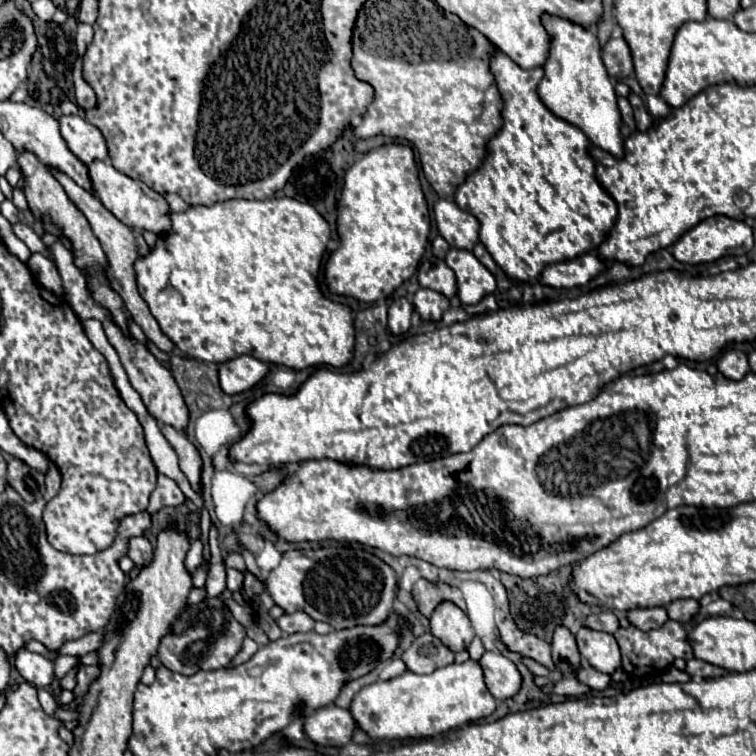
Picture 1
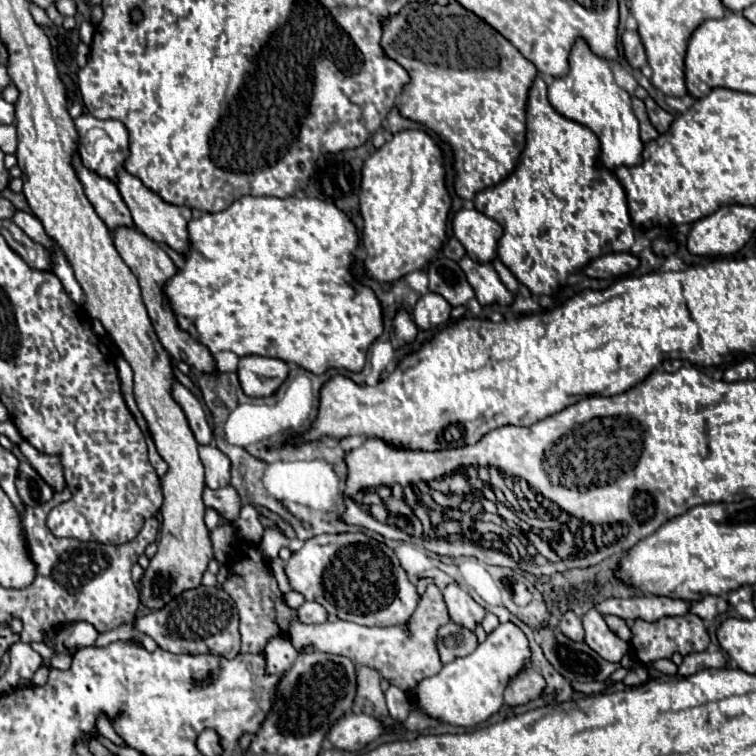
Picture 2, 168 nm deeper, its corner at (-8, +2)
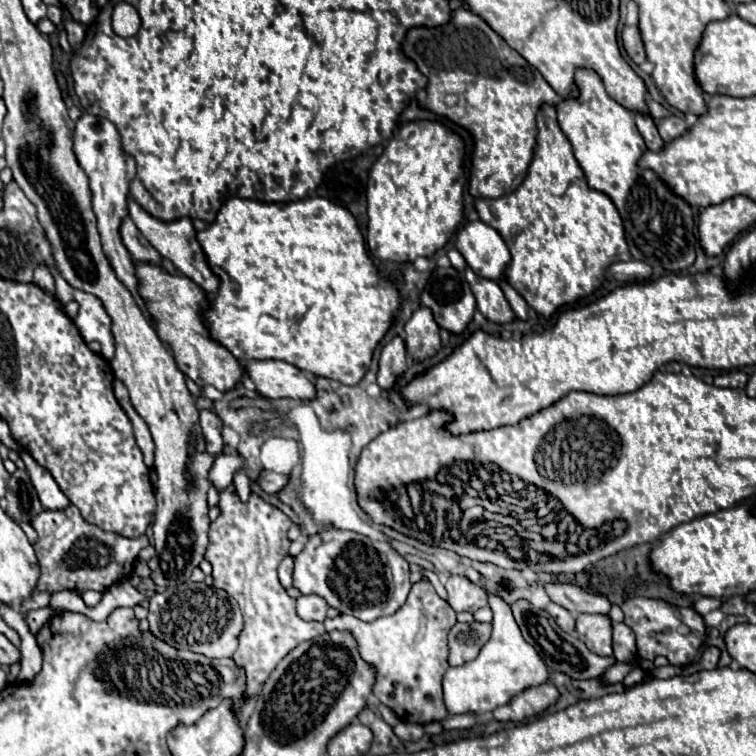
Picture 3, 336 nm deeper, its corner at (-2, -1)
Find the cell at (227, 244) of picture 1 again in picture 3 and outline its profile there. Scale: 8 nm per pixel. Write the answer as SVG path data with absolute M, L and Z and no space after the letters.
M232 196L228 198L216 220L204 228L202 232L196 234L210 270L220 278L220 286L218 292L208 300L208 308L204 308L202 320L206 324L206 330L210 334L210 338L218 344L222 344L224 348L228 348L236 358L244 358L244 360L284 360L304 372L312 372L314 376L324 376L324 378L332 378L338 380L342 384L358 384L362 380L362 376L366 374L370 360L372 360L372 352L378 346L378 342L382 340L382 336L386 334L386 330L390 328L396 312L398 312L398 290L394 284L382 282L376 274L374 264L368 258L366 252L366 244L364 238L358 230L358 224L354 220L354 216L342 208L332 204L326 198L304 198L304 200L294 200L294 202L282 202L282 204L266 204L266 202L258 202L258 200L246 200L246 198L238 198Z

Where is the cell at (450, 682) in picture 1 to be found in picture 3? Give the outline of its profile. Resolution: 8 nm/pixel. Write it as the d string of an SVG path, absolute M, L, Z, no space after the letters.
M490 596L488 602L494 612L490 640L482 646L480 654L472 662L466 662L458 668L448 668L442 680L444 704L452 716L468 712L482 716L506 704L512 696L520 694L524 688L548 682L548 668L544 660L540 660L538 652L522 638L510 606L504 604L504 600L500 600L498 596Z

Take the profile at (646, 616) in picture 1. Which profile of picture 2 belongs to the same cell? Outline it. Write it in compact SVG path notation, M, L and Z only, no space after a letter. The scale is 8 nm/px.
M640 595L640 597L626 597L626 599L606 599L596 605L602 615L618 615L622 619L644 619L656 621L660 617L670 615L686 615L690 611L690 603L672 597L654 597L654 595Z

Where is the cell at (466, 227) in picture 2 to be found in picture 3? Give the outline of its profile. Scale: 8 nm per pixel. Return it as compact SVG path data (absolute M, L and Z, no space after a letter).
M482 220L468 222L460 228L456 250L478 276L488 276L490 280L504 278L504 268L510 260L508 246L502 236Z

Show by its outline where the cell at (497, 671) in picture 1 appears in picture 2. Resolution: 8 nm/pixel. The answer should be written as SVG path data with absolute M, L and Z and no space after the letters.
M526 665L526 669L508 683L506 693L504 693L504 701L510 707L526 705L528 701L540 697L544 687L546 687L544 677L532 665Z

